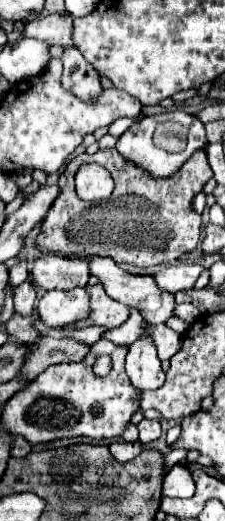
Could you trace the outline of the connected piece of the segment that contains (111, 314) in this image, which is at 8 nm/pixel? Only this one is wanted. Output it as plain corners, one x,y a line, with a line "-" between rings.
87,284
85,286
89,298
91,298
91,312
87,318
79,320
79,322
73,322
73,324
67,324
63,326
63,330
81,330
81,328
87,328
87,326
103,326
103,328
117,328
121,326
127,316
129,316
129,308
123,306
121,302
115,302
113,298
109,298
103,290
103,286
95,284

